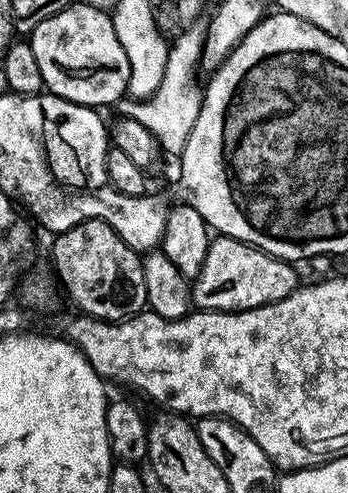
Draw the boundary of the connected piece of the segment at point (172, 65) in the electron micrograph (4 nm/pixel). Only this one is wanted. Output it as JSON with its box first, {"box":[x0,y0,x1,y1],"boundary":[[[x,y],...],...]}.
{"box":[114,23,205,156],"boundary":[[[194,23],[187,26],[175,40],[171,42],[168,63],[165,66],[164,78],[160,83],[160,89],[149,99],[133,100],[123,97],[114,105],[119,116],[130,118],[140,122],[154,135],[159,148],[166,154],[181,156],[184,145],[187,144],[188,134],[196,123],[196,117],[202,108],[203,92],[193,89],[189,84],[192,73],[199,62],[202,46],[204,44],[205,26]]]}

